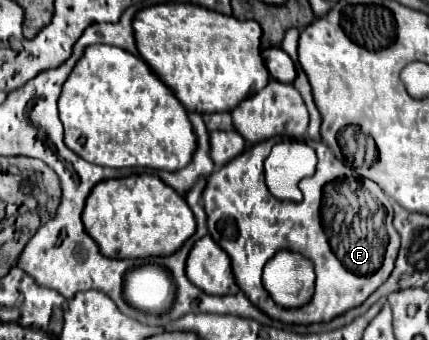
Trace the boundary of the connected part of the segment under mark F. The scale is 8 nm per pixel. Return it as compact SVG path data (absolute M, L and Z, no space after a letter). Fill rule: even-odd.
M271 138L271 140L259 142L255 146L249 146L237 158L227 162L219 172L213 172L209 176L207 188L203 192L205 212L207 212L207 220L209 220L209 234L229 254L231 268L233 268L239 288L263 314L267 314L273 320L281 320L285 324L331 322L333 318L345 314L347 310L363 304L369 298L369 294L373 294L391 276L395 258L399 252L399 234L393 228L393 204L373 180L355 176L355 172L351 168L347 168L343 162L339 162L325 142L313 142L319 164L317 164L317 172L313 174L313 184L305 186L303 202L293 204L293 202L277 200L265 188L265 178L263 178L265 154L269 154L277 142L279 142L279 138ZM283 248L291 248L295 252L305 254L309 260L313 260L315 274L317 274L315 294L313 294L311 302L307 306L303 306L301 310L293 310L293 312L277 306L271 300L271 296L263 290L263 284L261 284L261 274L263 274L265 262L269 258L273 258L273 254Z

